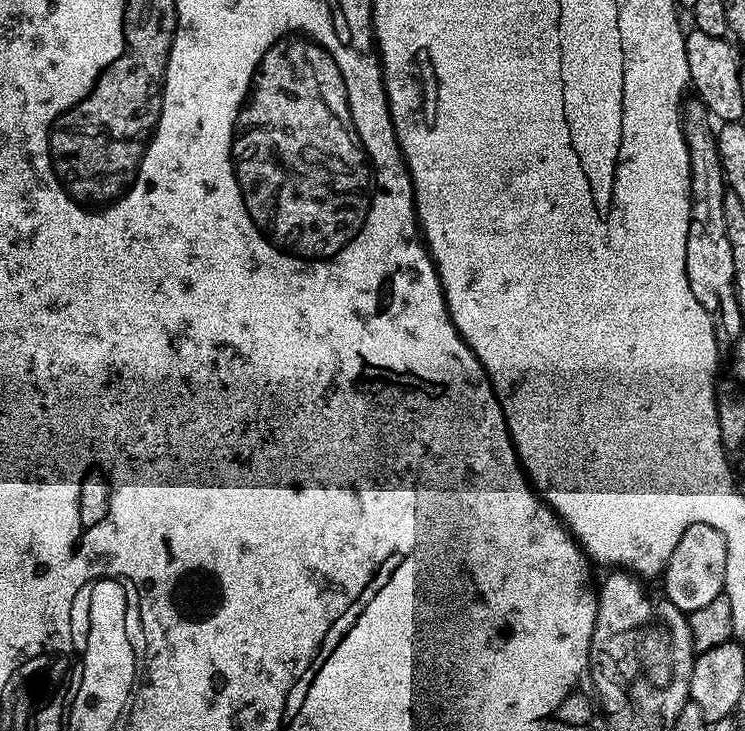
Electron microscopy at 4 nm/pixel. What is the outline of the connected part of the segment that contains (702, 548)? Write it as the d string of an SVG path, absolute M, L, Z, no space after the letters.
M706 523L688 526L662 573L665 599L682 613L693 612L723 595L726 574L726 540L721 531Z

